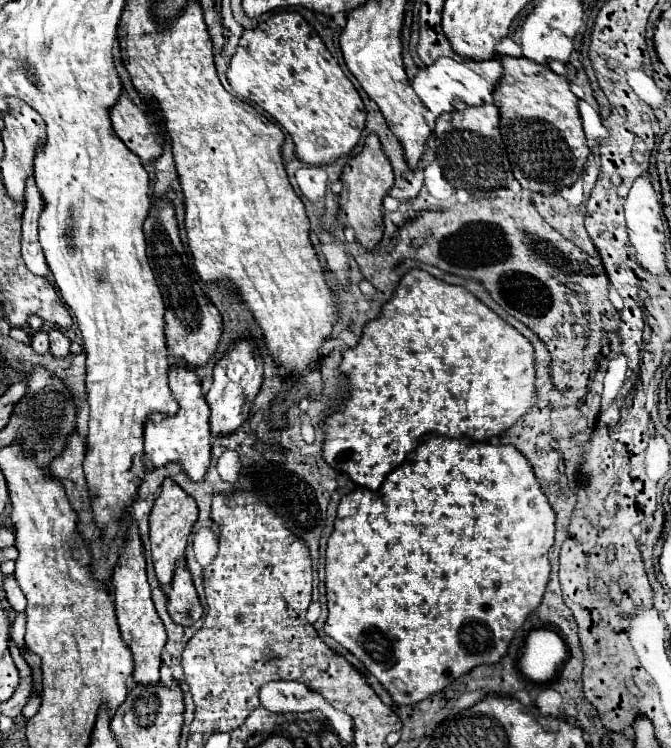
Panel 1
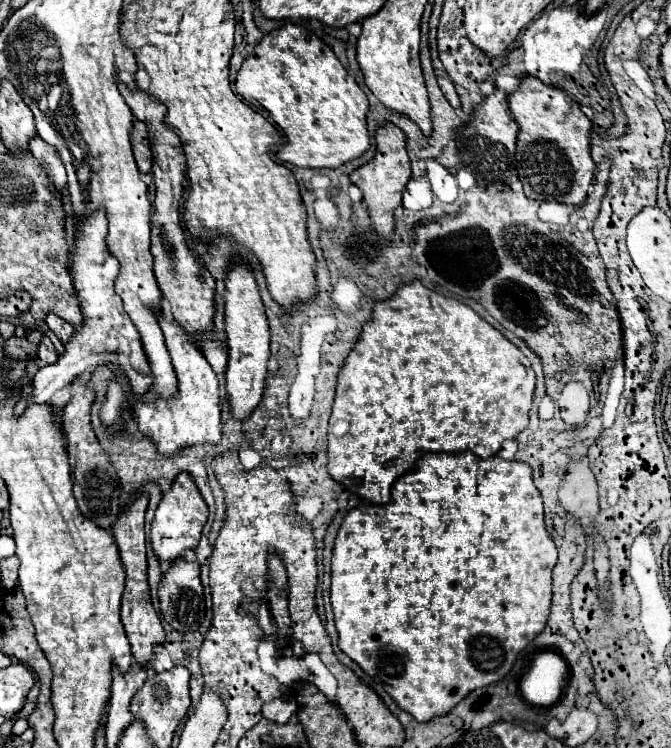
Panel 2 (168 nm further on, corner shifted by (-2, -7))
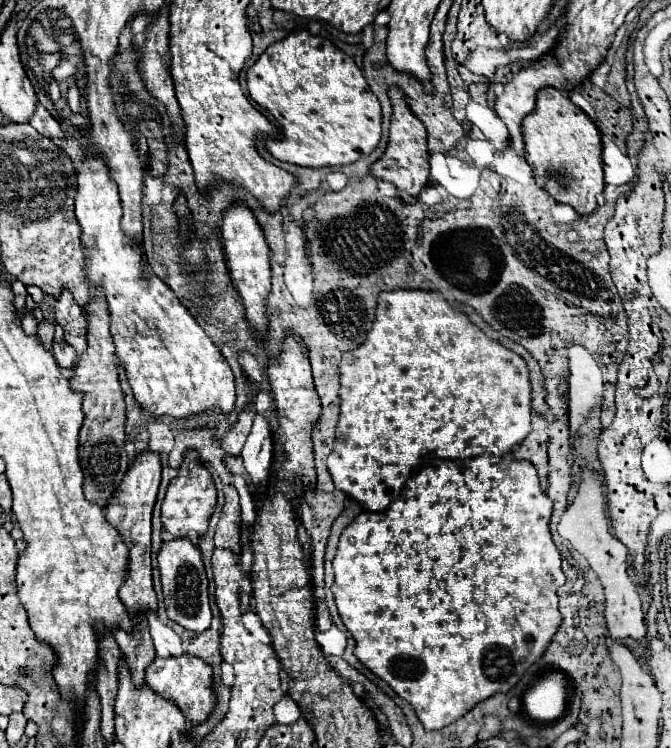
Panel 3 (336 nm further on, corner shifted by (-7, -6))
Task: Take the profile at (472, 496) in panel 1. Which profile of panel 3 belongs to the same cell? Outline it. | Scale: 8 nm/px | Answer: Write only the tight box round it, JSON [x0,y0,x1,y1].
[333,453,565,731]

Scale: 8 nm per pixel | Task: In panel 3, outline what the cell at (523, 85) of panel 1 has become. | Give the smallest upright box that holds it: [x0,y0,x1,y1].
[523,87,603,215]

